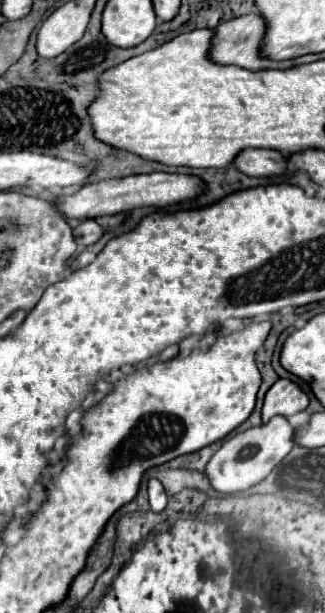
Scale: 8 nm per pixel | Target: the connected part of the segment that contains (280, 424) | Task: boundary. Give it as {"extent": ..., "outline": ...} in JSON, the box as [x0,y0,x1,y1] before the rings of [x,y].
{"extent":[205,417,293,495],"outline":[[[273,417],[269,423],[247,429],[243,433],[237,433],[223,441],[221,449],[211,457],[211,461],[205,467],[205,475],[209,477],[209,483],[215,491],[223,495],[233,495],[251,489],[259,481],[263,481],[273,467],[277,467],[283,457],[293,449],[293,427],[285,417]]]}

